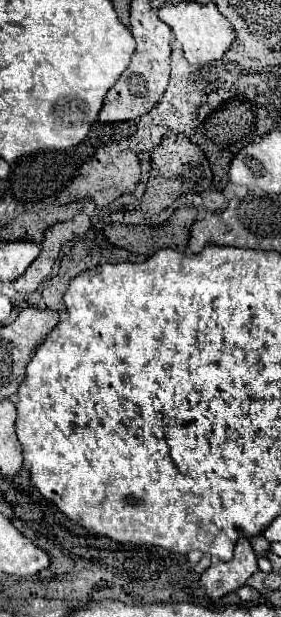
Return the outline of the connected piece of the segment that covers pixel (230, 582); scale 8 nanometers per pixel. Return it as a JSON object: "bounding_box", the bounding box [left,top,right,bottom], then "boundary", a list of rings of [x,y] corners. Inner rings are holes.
{"bounding_box":[200,537,258,599],"boundary":[[[242,537],[242,539],[238,539],[238,543],[234,547],[232,561],[220,561],[220,563],[210,565],[202,573],[200,581],[202,581],[208,597],[220,599],[224,595],[240,589],[246,583],[246,579],[256,571],[258,571],[256,555],[250,547],[250,541],[246,537]]]}

